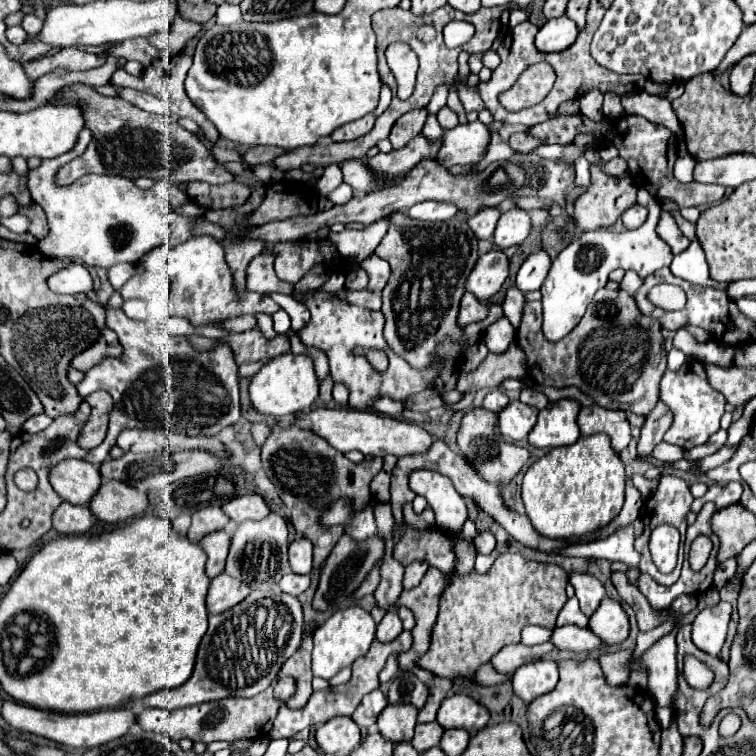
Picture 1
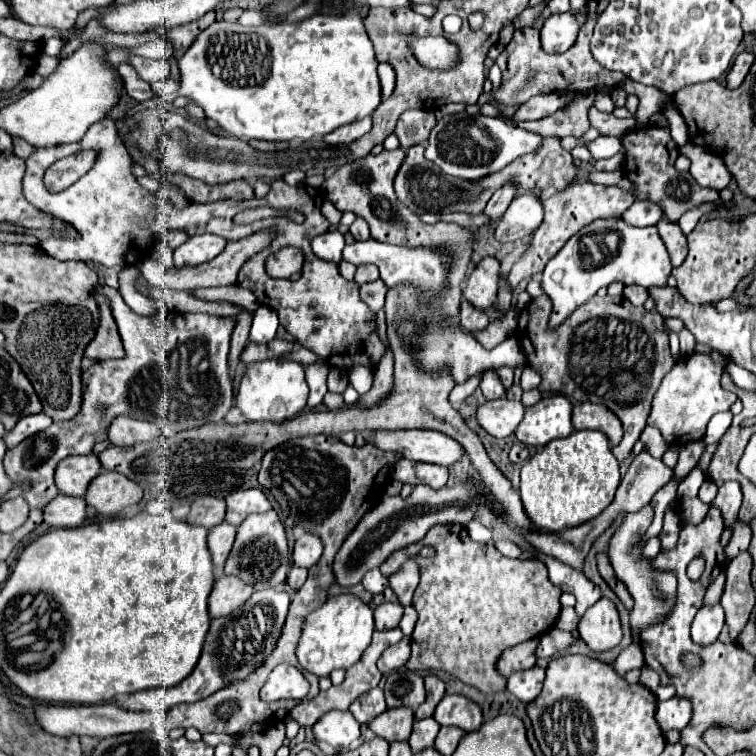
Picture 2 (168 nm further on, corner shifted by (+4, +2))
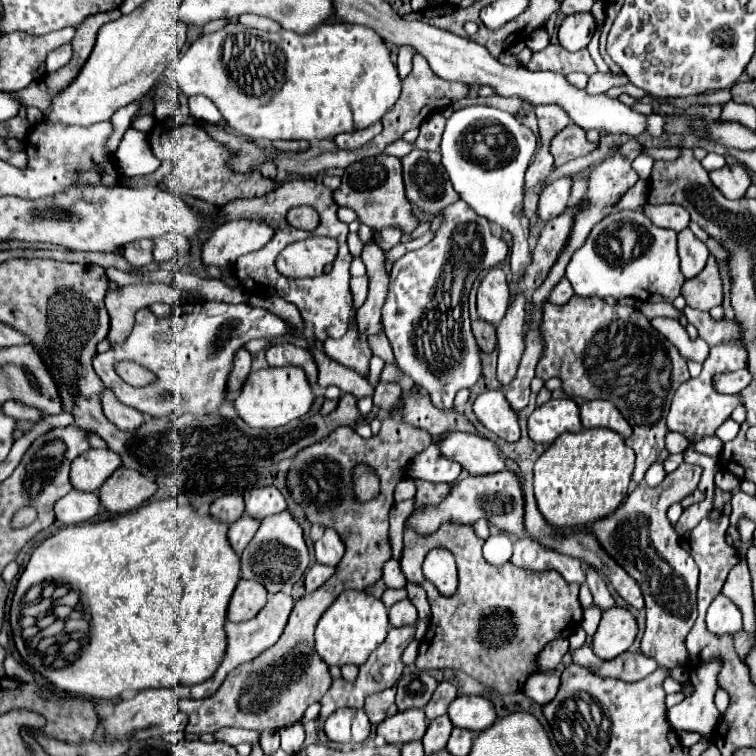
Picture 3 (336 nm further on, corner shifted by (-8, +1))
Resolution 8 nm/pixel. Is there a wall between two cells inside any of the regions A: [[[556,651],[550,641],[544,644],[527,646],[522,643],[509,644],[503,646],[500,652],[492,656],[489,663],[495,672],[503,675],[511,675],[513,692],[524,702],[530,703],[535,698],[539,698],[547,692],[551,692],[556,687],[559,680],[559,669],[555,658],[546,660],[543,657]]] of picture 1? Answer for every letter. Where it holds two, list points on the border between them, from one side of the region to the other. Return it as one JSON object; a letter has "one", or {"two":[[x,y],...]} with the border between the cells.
{"A":{"two":[[543,658],[524,663],[513,675]]}}

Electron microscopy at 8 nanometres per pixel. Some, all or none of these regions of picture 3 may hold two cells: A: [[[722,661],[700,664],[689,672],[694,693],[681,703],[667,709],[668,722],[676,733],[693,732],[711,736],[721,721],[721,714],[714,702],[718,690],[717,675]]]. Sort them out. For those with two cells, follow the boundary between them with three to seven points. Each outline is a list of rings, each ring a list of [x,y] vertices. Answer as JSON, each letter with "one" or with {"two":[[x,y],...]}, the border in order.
{"A":"one"}

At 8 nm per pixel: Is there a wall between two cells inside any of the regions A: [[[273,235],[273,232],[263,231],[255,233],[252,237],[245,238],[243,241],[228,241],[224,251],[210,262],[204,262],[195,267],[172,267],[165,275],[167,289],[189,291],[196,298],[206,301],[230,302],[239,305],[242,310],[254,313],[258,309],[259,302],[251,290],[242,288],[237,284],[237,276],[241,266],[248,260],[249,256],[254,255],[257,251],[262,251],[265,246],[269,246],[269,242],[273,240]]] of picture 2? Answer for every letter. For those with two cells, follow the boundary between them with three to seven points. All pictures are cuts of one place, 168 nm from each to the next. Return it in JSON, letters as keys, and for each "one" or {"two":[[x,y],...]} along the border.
{"A":{"two":[[236,283],[221,286],[204,286],[188,290]]}}

